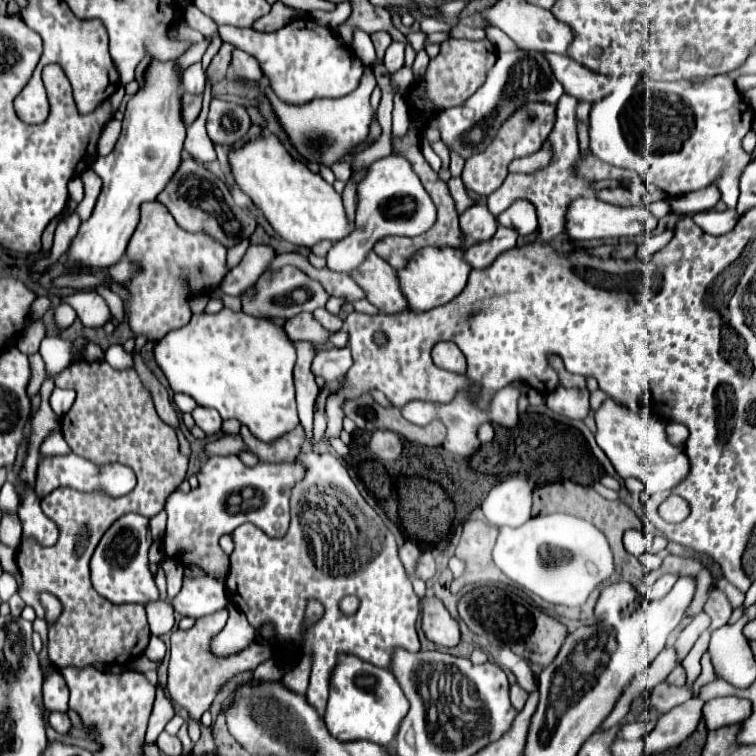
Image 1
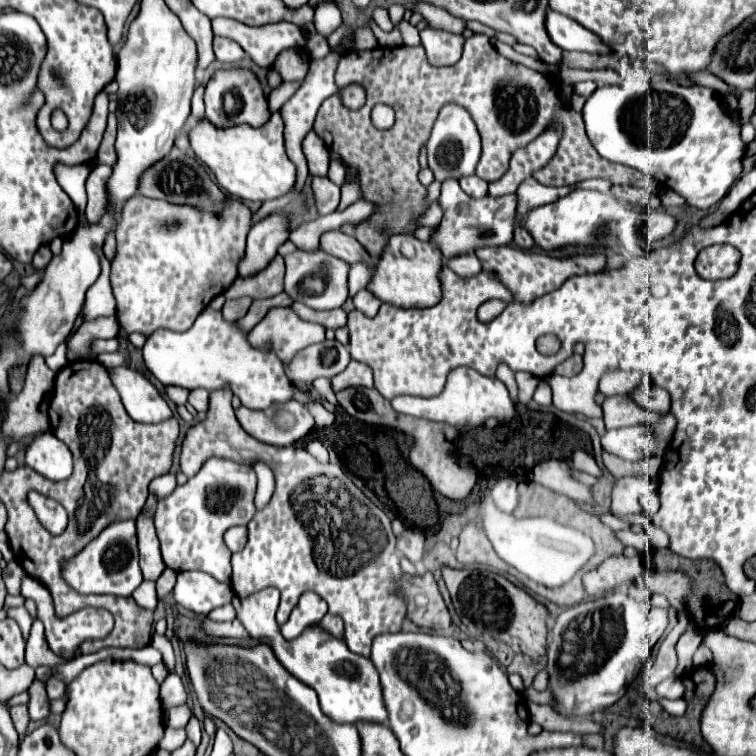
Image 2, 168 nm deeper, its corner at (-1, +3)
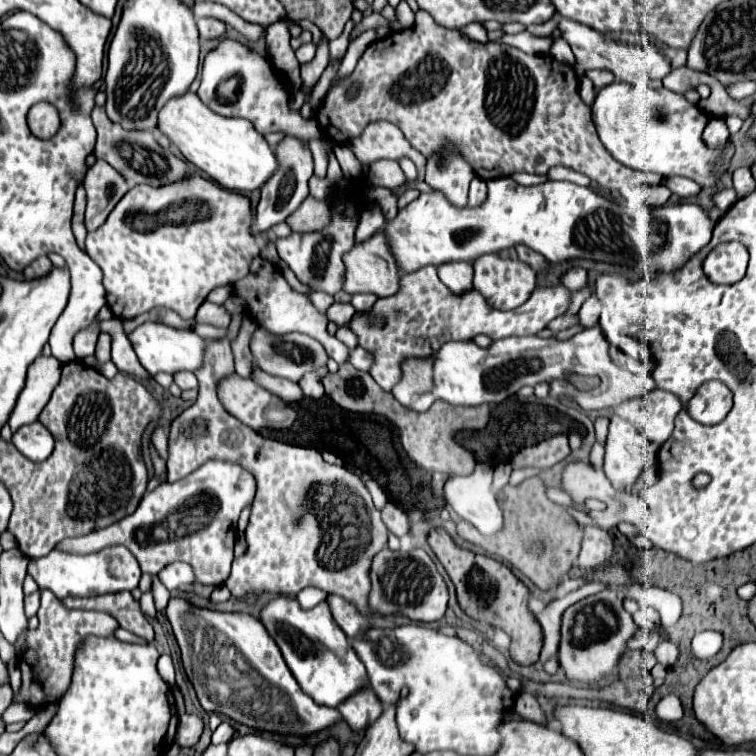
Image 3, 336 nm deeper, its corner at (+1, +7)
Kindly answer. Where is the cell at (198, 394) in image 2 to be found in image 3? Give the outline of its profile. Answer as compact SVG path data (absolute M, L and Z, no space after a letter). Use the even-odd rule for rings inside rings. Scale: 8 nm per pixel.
M190 371L174 373L174 383L176 383L180 389L196 389L196 387L198 387L198 381L196 381L194 373L190 373Z

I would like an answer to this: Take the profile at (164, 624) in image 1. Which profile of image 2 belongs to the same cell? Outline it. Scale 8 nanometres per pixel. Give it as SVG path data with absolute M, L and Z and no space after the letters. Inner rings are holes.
M142 581L142 585L132 595L136 603L148 611L156 611L158 599L156 599L156 581Z

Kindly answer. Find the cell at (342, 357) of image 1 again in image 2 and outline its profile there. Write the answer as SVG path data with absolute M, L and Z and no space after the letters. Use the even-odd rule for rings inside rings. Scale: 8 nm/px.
M334 339L316 343L310 349L302 349L296 361L292 361L292 365L286 367L286 373L290 375L290 379L312 383L318 377L338 375L340 371L346 369L348 363L350 363L348 349Z

